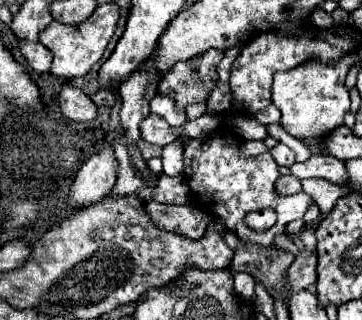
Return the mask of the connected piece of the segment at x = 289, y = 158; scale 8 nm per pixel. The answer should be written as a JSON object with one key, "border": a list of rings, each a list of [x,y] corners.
{"border":[[[277,144],[275,148],[271,148],[271,156],[275,158],[275,162],[279,166],[293,166],[295,164],[295,154],[285,144]]]}

